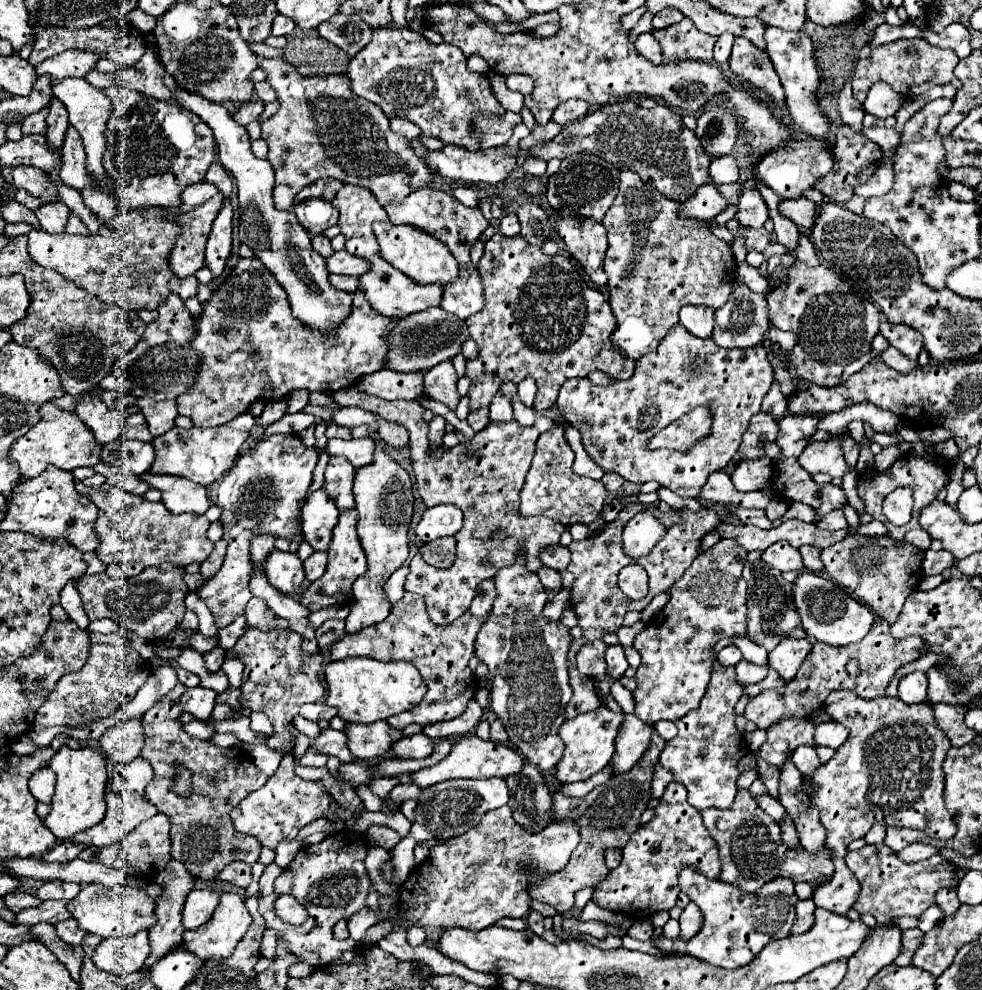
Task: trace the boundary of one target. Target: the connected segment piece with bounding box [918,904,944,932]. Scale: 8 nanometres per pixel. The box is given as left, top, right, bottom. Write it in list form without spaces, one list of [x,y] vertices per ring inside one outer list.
[[[932,904],[918,920],[920,920],[920,924],[918,924],[918,928],[922,930],[922,932],[928,932],[932,926],[936,926],[936,922],[940,922],[944,918],[944,914],[942,914],[942,910],[940,910],[940,906],[938,904]]]

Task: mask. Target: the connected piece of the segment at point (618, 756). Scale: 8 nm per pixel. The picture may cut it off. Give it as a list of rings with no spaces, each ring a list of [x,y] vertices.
[[[634,714],[624,716],[624,722],[616,736],[616,752],[612,756],[614,774],[628,772],[640,760],[652,742],[652,732],[654,728],[646,722],[640,722],[640,718]]]

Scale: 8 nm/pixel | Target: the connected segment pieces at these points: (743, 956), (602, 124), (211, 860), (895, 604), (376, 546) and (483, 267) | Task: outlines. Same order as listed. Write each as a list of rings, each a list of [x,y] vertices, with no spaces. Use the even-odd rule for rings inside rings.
[[[684,868],[678,874],[678,882],[682,892],[688,894],[692,902],[698,904],[704,916],[704,924],[700,932],[690,938],[654,938],[654,944],[664,954],[688,954],[706,960],[712,966],[722,968],[740,968],[752,962],[752,958],[770,942],[780,940],[790,934],[792,922],[794,922],[794,906],[798,902],[798,896],[794,892],[794,882],[788,878],[776,878],[768,882],[764,888],[760,888],[754,894],[746,894],[742,890],[736,890],[732,884],[722,880],[710,880],[704,874],[698,874],[696,868]]]
[[[632,96],[604,104],[592,114],[566,124],[562,132],[552,138],[552,142],[526,150],[528,156],[542,160],[566,158],[574,152],[592,152],[616,168],[630,168],[638,172],[646,184],[676,202],[690,198],[710,178],[710,158],[704,154],[696,134],[682,124],[682,118],[676,110],[648,96]]]
[[[176,684],[174,690],[170,690],[142,716],[144,748],[140,756],[148,760],[154,770],[154,778],[146,786],[146,798],[158,808],[158,812],[170,818],[172,858],[180,860],[194,878],[214,880],[232,860],[242,860],[248,864],[258,860],[262,848],[260,842],[252,836],[236,832],[228,812],[252,790],[264,786],[268,776],[252,764],[246,750],[240,754],[242,748],[216,748],[206,740],[190,738],[182,730],[178,716],[182,714],[180,694],[184,690],[184,684]],[[174,764],[182,764],[192,772],[192,794],[188,798],[180,798],[166,788],[166,772],[174,772]]]
[[[848,536],[822,550],[822,562],[828,578],[846,588],[854,600],[870,606],[890,624],[896,622],[906,596],[916,590],[922,580],[922,560],[922,550],[912,544],[892,540],[890,536],[872,536],[862,546],[854,546],[854,536]]]
[[[362,424],[352,428],[352,438],[372,438],[376,450],[374,450],[374,462],[358,468],[354,474],[358,536],[368,558],[368,570],[352,586],[354,598],[350,604],[350,614],[346,618],[346,634],[358,634],[364,628],[376,626],[378,622],[384,622],[386,616],[390,614],[392,604],[384,592],[384,584],[388,582],[390,574],[398,570],[408,558],[408,526],[412,520],[412,506],[414,506],[410,476],[396,460],[390,458],[376,430],[372,430],[368,424]]]
[[[496,232],[484,248],[478,264],[478,272],[484,284],[484,308],[466,320],[470,338],[478,344],[480,354],[476,360],[468,362],[466,376],[470,378],[470,408],[478,410],[490,402],[504,382],[522,382],[524,378],[534,378],[538,394],[534,400],[534,410],[542,412],[556,404],[560,386],[574,376],[588,376],[592,370],[604,370],[608,376],[626,380],[634,372],[634,360],[622,356],[614,350],[610,334],[616,326],[610,304],[602,292],[590,288],[582,276],[576,272],[574,262],[566,256],[546,256],[536,246],[528,244],[520,236],[504,236]]]

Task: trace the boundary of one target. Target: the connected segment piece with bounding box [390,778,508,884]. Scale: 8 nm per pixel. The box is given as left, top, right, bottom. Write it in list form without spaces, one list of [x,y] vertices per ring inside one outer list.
[[[488,778],[488,780],[448,780],[440,782],[436,786],[430,786],[428,790],[422,790],[422,796],[416,806],[416,818],[412,824],[410,834],[400,840],[392,848],[392,866],[394,866],[394,878],[398,880],[396,884],[404,882],[408,874],[412,872],[412,850],[418,842],[436,838],[436,840],[450,840],[472,826],[478,826],[482,816],[490,810],[496,810],[508,802],[508,786],[504,778]]]

